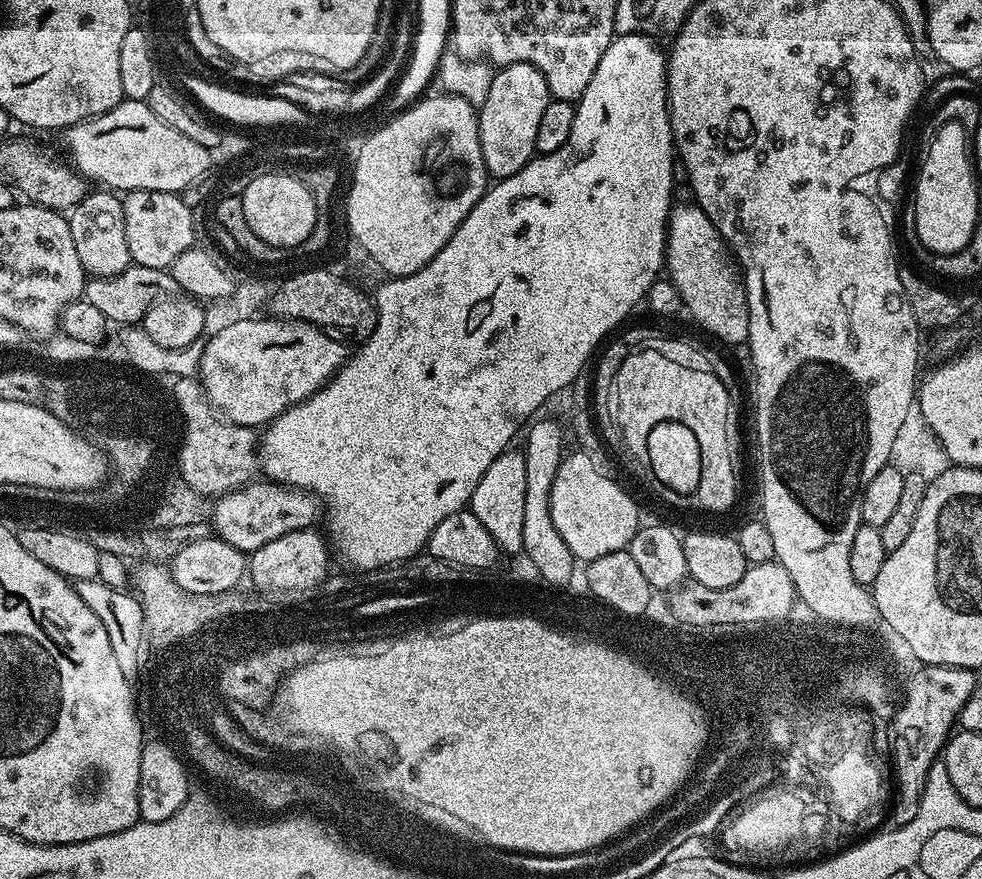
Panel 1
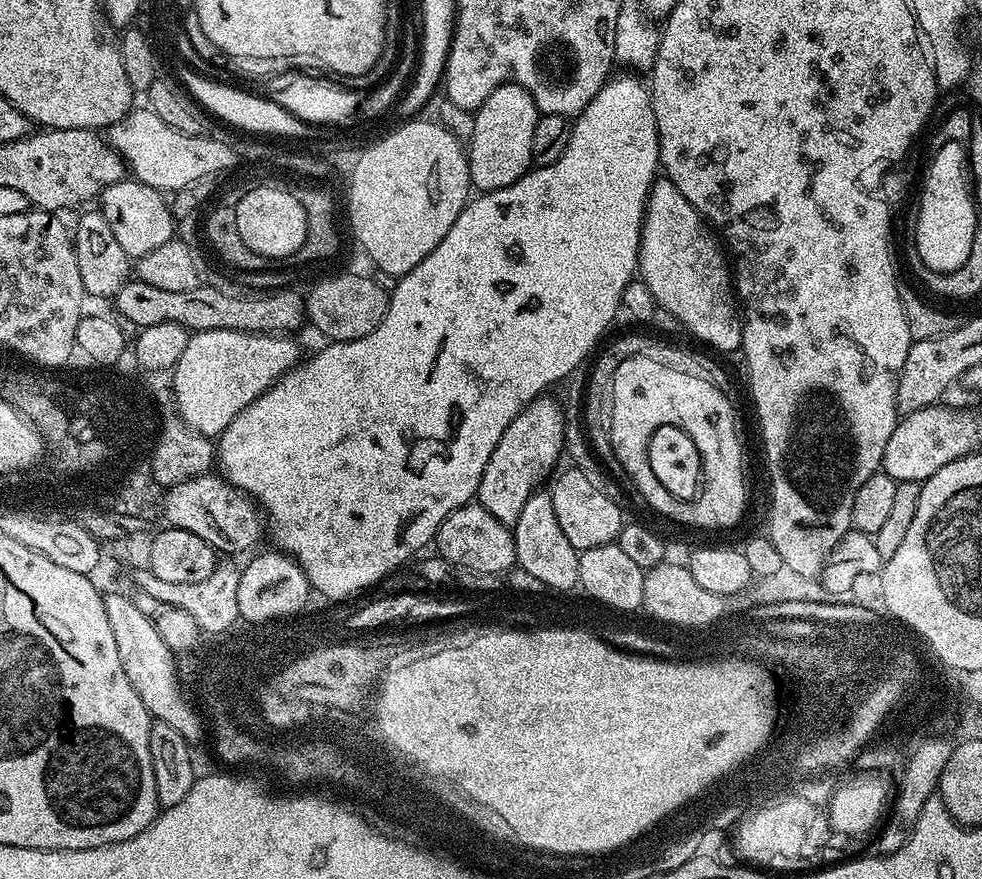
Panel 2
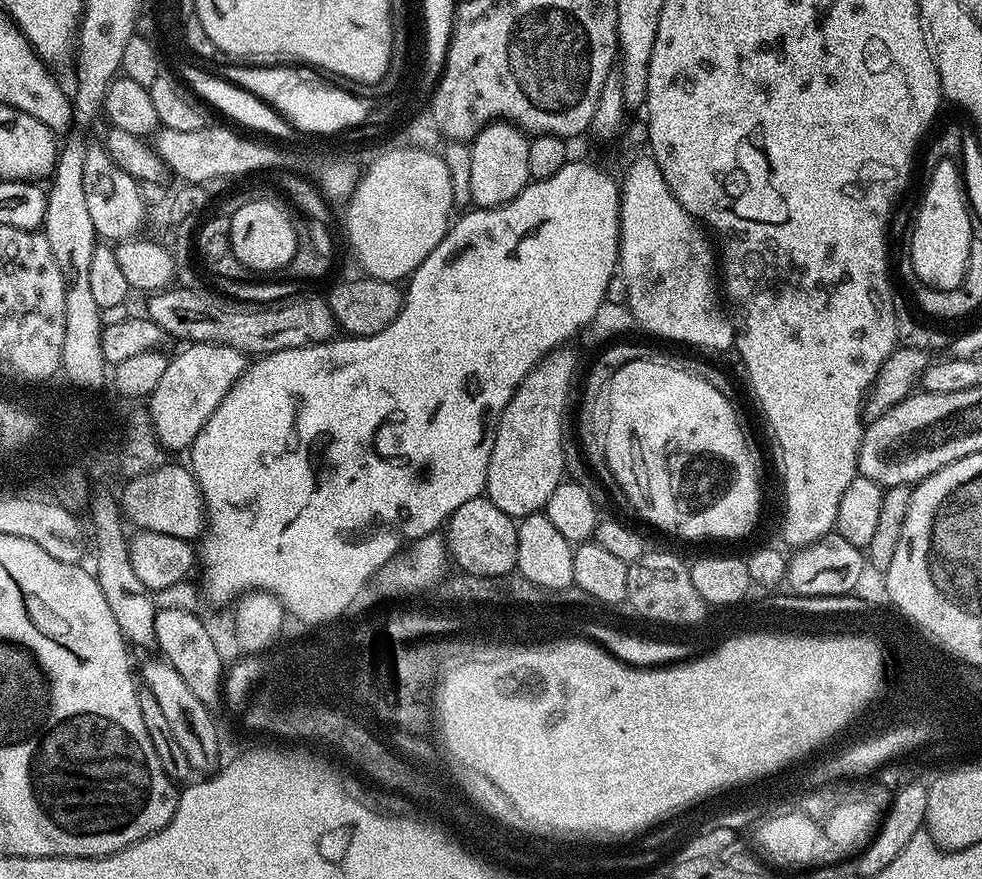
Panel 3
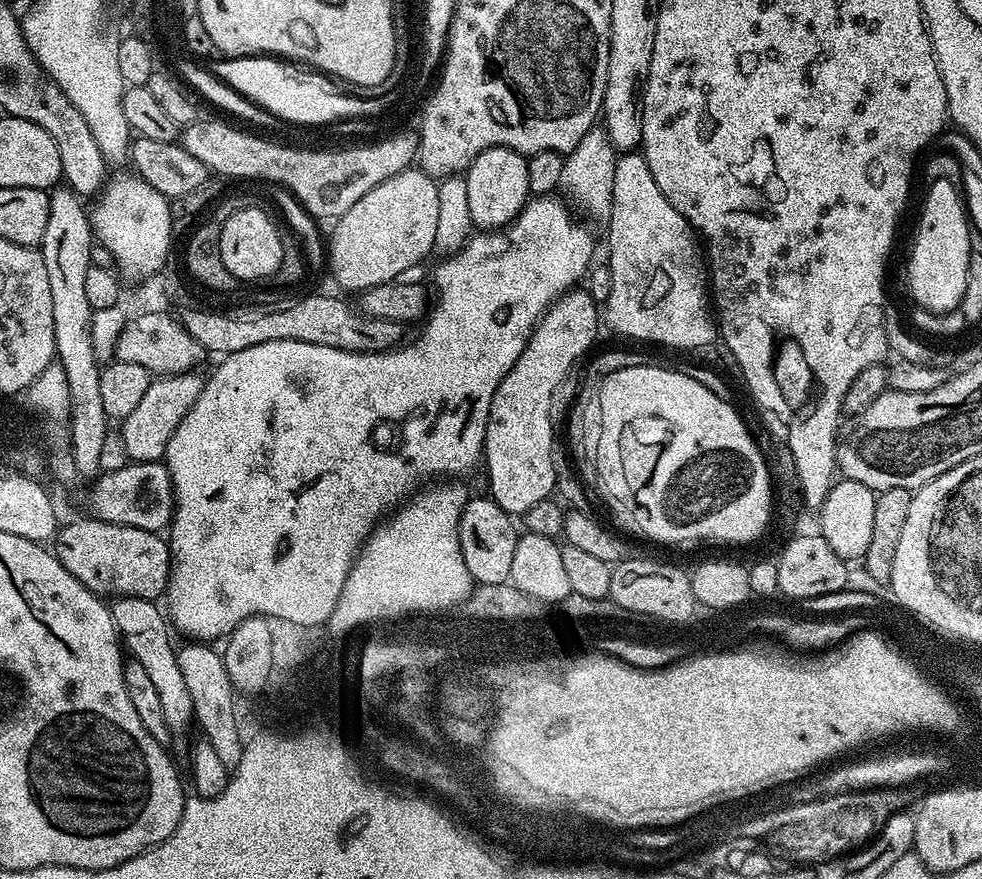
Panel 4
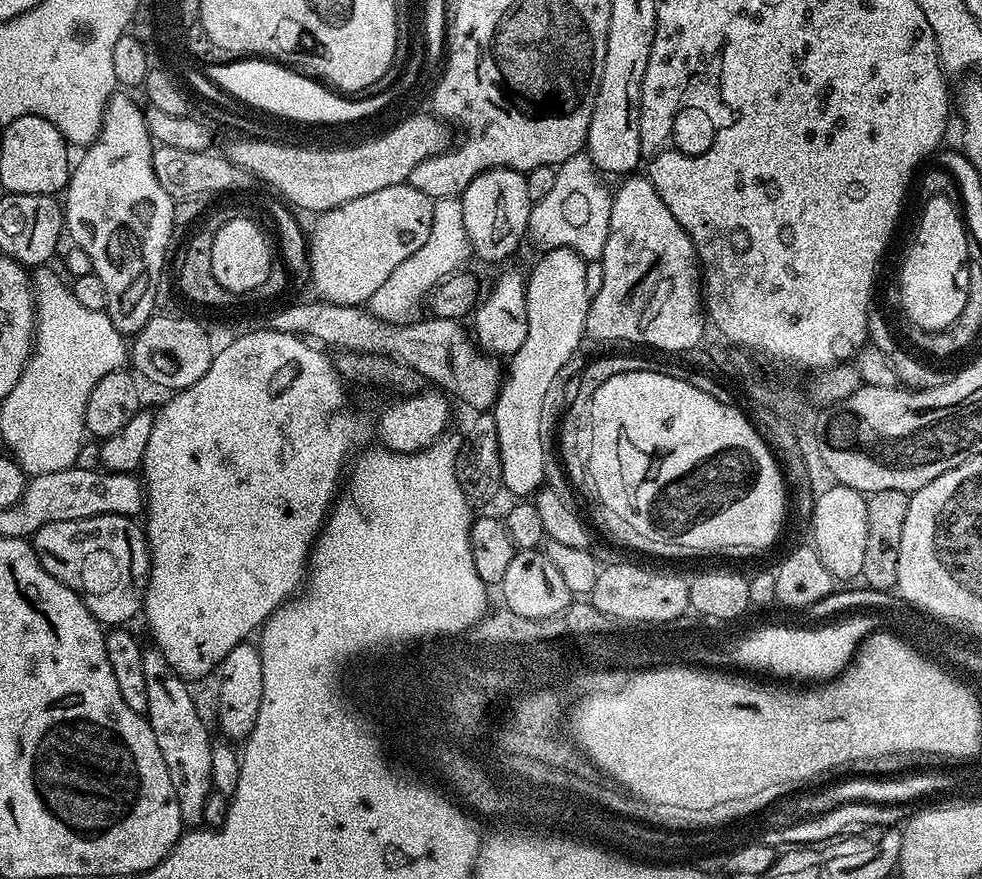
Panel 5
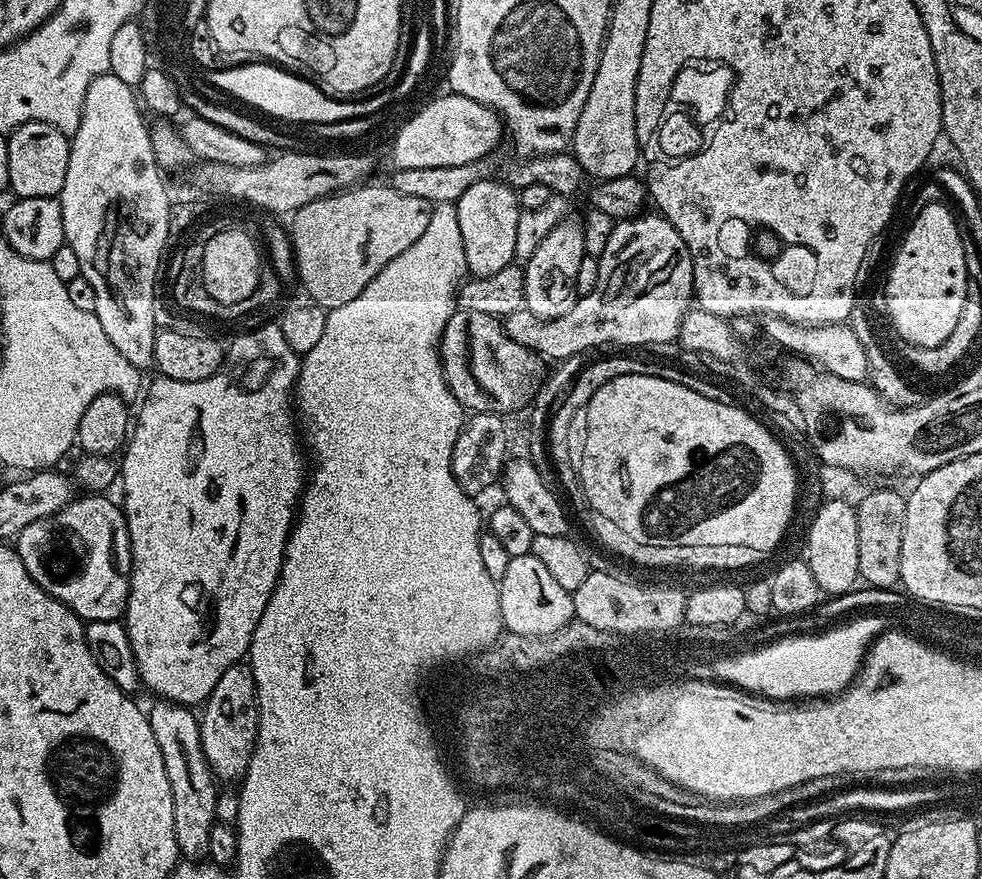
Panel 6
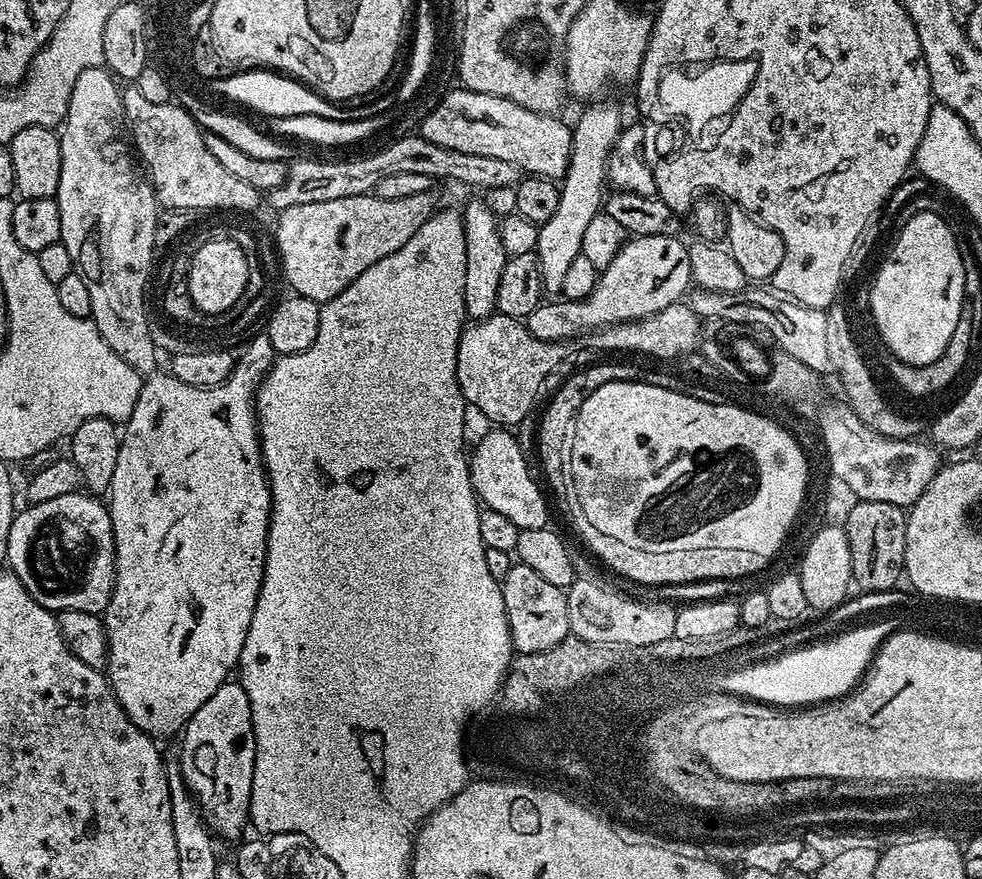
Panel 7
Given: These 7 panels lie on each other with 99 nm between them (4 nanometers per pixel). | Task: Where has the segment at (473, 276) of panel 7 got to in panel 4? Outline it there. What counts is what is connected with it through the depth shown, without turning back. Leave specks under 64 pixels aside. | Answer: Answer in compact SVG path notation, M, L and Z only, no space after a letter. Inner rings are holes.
M491 148L478 158L463 173L466 182L468 219L477 229L499 230L508 227L519 216L530 199L526 182L526 157L509 148Z

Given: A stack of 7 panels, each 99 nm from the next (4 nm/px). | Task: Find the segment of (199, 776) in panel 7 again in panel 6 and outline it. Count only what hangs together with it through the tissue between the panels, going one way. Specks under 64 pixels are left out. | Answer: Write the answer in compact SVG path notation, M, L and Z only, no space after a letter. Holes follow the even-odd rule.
M247 663L235 664L224 671L222 678L218 678L218 686L214 686L208 699L204 701L202 711L204 711L204 716L202 712L199 717L202 750L212 769L212 775L220 782L236 779L239 781L247 773L248 764L252 761L252 751L256 749L258 718L260 717L260 707L256 705L256 684L252 681L252 670Z

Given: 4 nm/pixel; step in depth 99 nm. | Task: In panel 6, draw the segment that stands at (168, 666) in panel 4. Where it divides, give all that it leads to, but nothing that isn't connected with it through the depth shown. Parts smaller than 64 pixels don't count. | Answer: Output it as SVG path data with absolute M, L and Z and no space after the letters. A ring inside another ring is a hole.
M163 698L155 701L153 708L147 709L150 730L154 730L154 738L158 741L158 750L162 750L163 762L166 767L166 776L169 779L171 798L174 801L174 836L183 857L190 860L203 859L209 848L210 830L216 823L216 802L218 798L218 784L212 775L212 769L202 750L200 737L200 721L197 713L191 707L182 704L173 704L171 700Z

